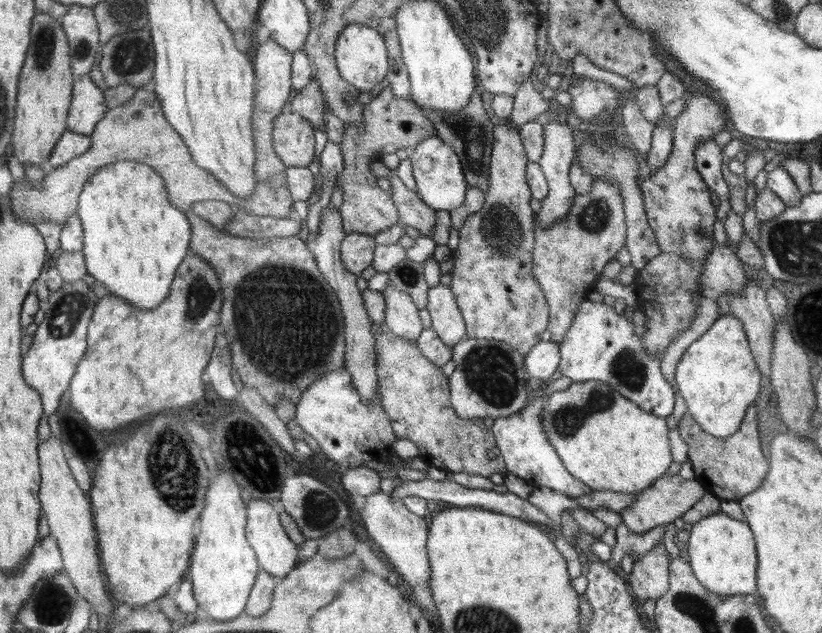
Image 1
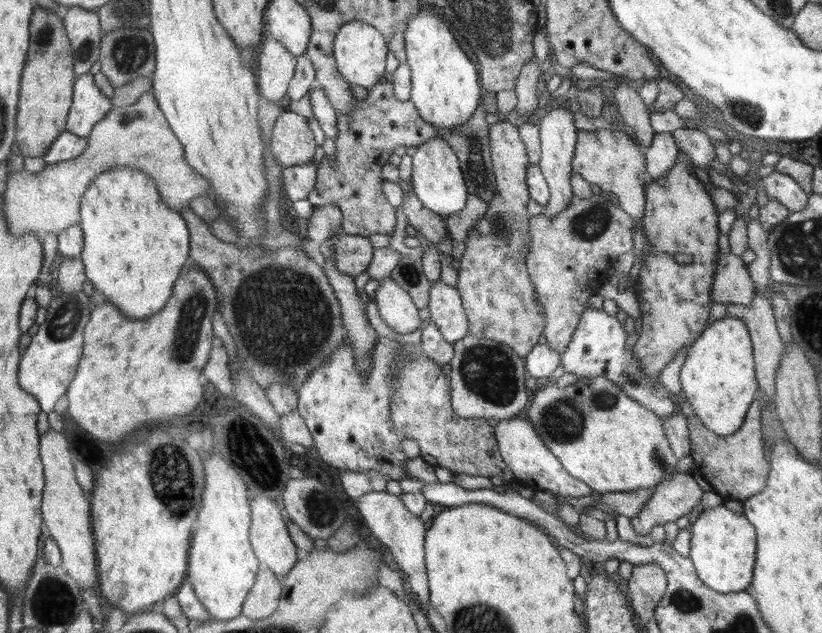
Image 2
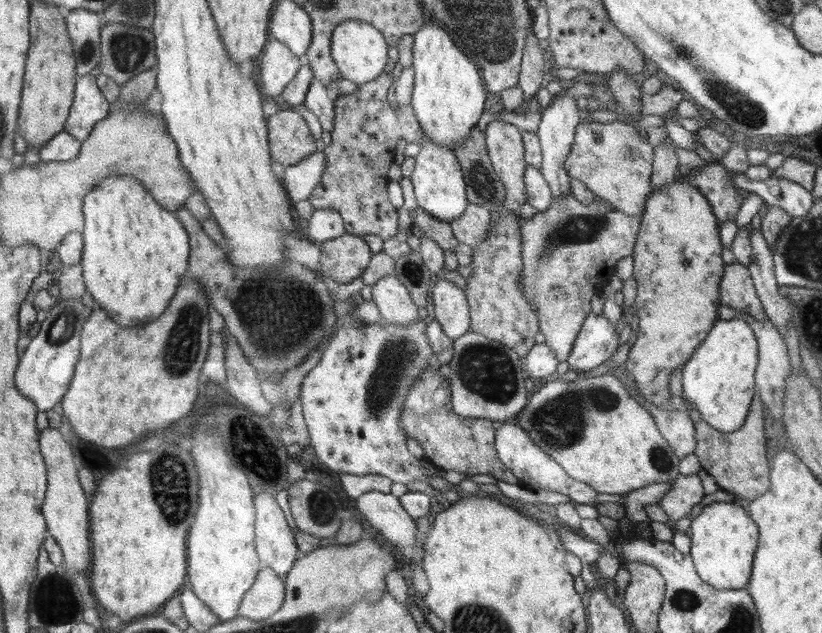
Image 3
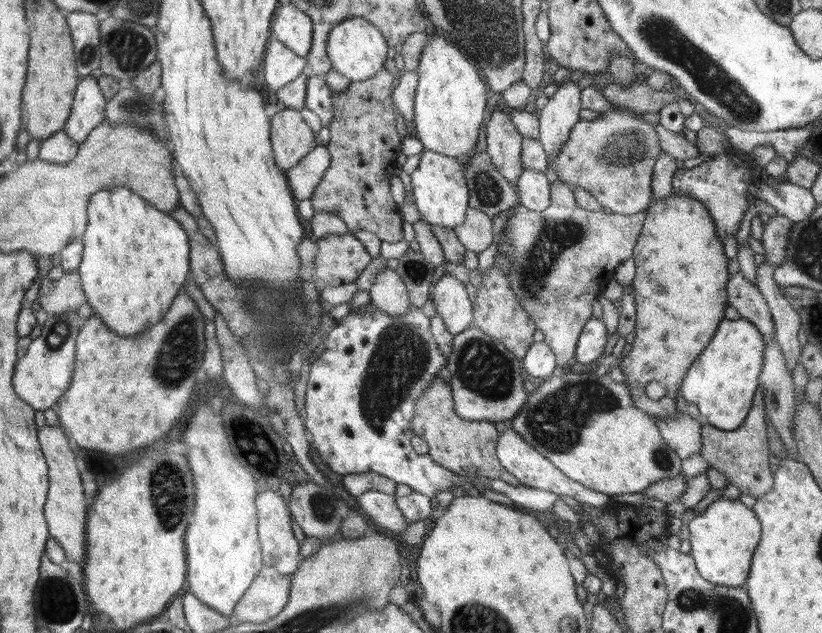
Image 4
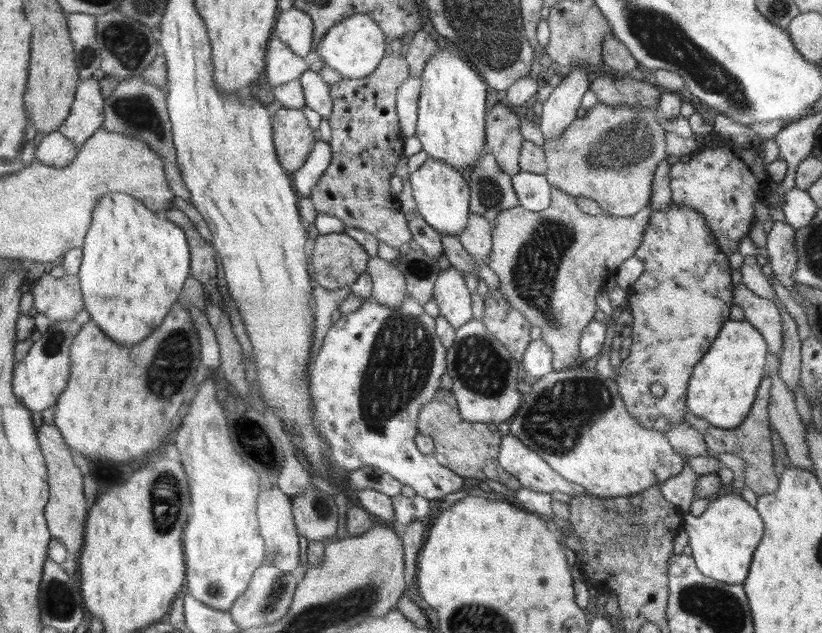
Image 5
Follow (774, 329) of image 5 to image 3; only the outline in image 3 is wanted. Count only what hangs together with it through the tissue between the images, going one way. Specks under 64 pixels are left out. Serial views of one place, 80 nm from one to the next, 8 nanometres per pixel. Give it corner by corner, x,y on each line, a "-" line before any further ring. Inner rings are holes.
738,262
732,265
724,264
718,296
721,305
753,316
756,320
765,320
764,308
755,292
750,272

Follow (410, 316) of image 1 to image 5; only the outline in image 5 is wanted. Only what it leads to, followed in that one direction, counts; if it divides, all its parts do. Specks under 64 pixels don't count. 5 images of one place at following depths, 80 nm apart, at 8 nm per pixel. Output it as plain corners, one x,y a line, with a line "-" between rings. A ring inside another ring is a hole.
376,255
368,261
366,272
373,283
371,299
384,308
400,308
400,304
404,304
407,287
396,263
388,263

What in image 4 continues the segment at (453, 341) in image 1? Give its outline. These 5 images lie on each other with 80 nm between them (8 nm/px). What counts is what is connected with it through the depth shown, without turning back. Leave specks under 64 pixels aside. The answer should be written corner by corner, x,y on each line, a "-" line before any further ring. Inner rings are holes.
445,274
433,290
436,315
440,315
444,321
446,330
456,336
464,332
474,322
472,302
460,280

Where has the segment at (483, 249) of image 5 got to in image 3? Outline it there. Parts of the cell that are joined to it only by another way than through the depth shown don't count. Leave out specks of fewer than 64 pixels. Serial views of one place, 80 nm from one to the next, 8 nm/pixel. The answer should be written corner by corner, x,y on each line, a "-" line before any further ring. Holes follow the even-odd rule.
470,202
459,218
451,220
448,224
458,242
474,247
487,239
489,230
486,225
490,221
491,211

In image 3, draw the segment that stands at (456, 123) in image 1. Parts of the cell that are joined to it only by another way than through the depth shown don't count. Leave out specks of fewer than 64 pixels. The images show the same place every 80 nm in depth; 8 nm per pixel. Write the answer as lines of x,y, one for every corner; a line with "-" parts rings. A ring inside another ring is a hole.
477,124
464,142
456,144
453,153
461,164
468,202
489,211
500,208
505,201
505,186
493,169
485,134
478,129

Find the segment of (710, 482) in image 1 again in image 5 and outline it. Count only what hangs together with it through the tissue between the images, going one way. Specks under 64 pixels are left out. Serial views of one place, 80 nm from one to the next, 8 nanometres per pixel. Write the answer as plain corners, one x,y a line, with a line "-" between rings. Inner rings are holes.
768,372
763,376
761,383
759,384
757,395
755,396
754,403
752,404
752,409
750,413
744,417
742,424
733,429
723,429
717,426
710,425
706,432
703,434
705,438
705,443
709,452
709,457
711,460
717,460
714,458
717,454
722,452
729,452
730,454
735,454
736,456
742,458
746,462
746,474
745,474
745,485
755,492
759,497
762,495
770,495
776,492
779,487
779,478
776,477
774,473
774,465
772,463
772,441
770,440
770,424
768,416
768,403
770,403
770,393
771,393
771,380
769,379

